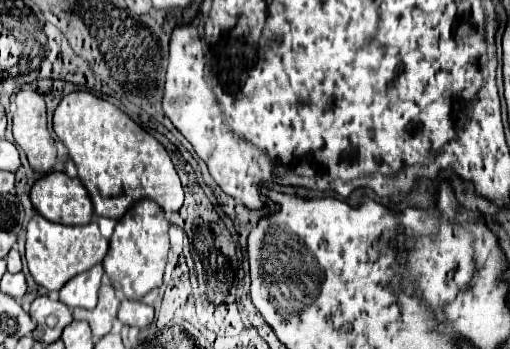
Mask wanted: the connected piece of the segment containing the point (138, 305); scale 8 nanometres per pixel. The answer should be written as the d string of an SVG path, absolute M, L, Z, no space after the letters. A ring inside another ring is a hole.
M123 299L117 317L119 317L119 321L125 323L125 325L147 327L147 325L153 321L153 307L151 307L151 305L145 305L143 301Z

